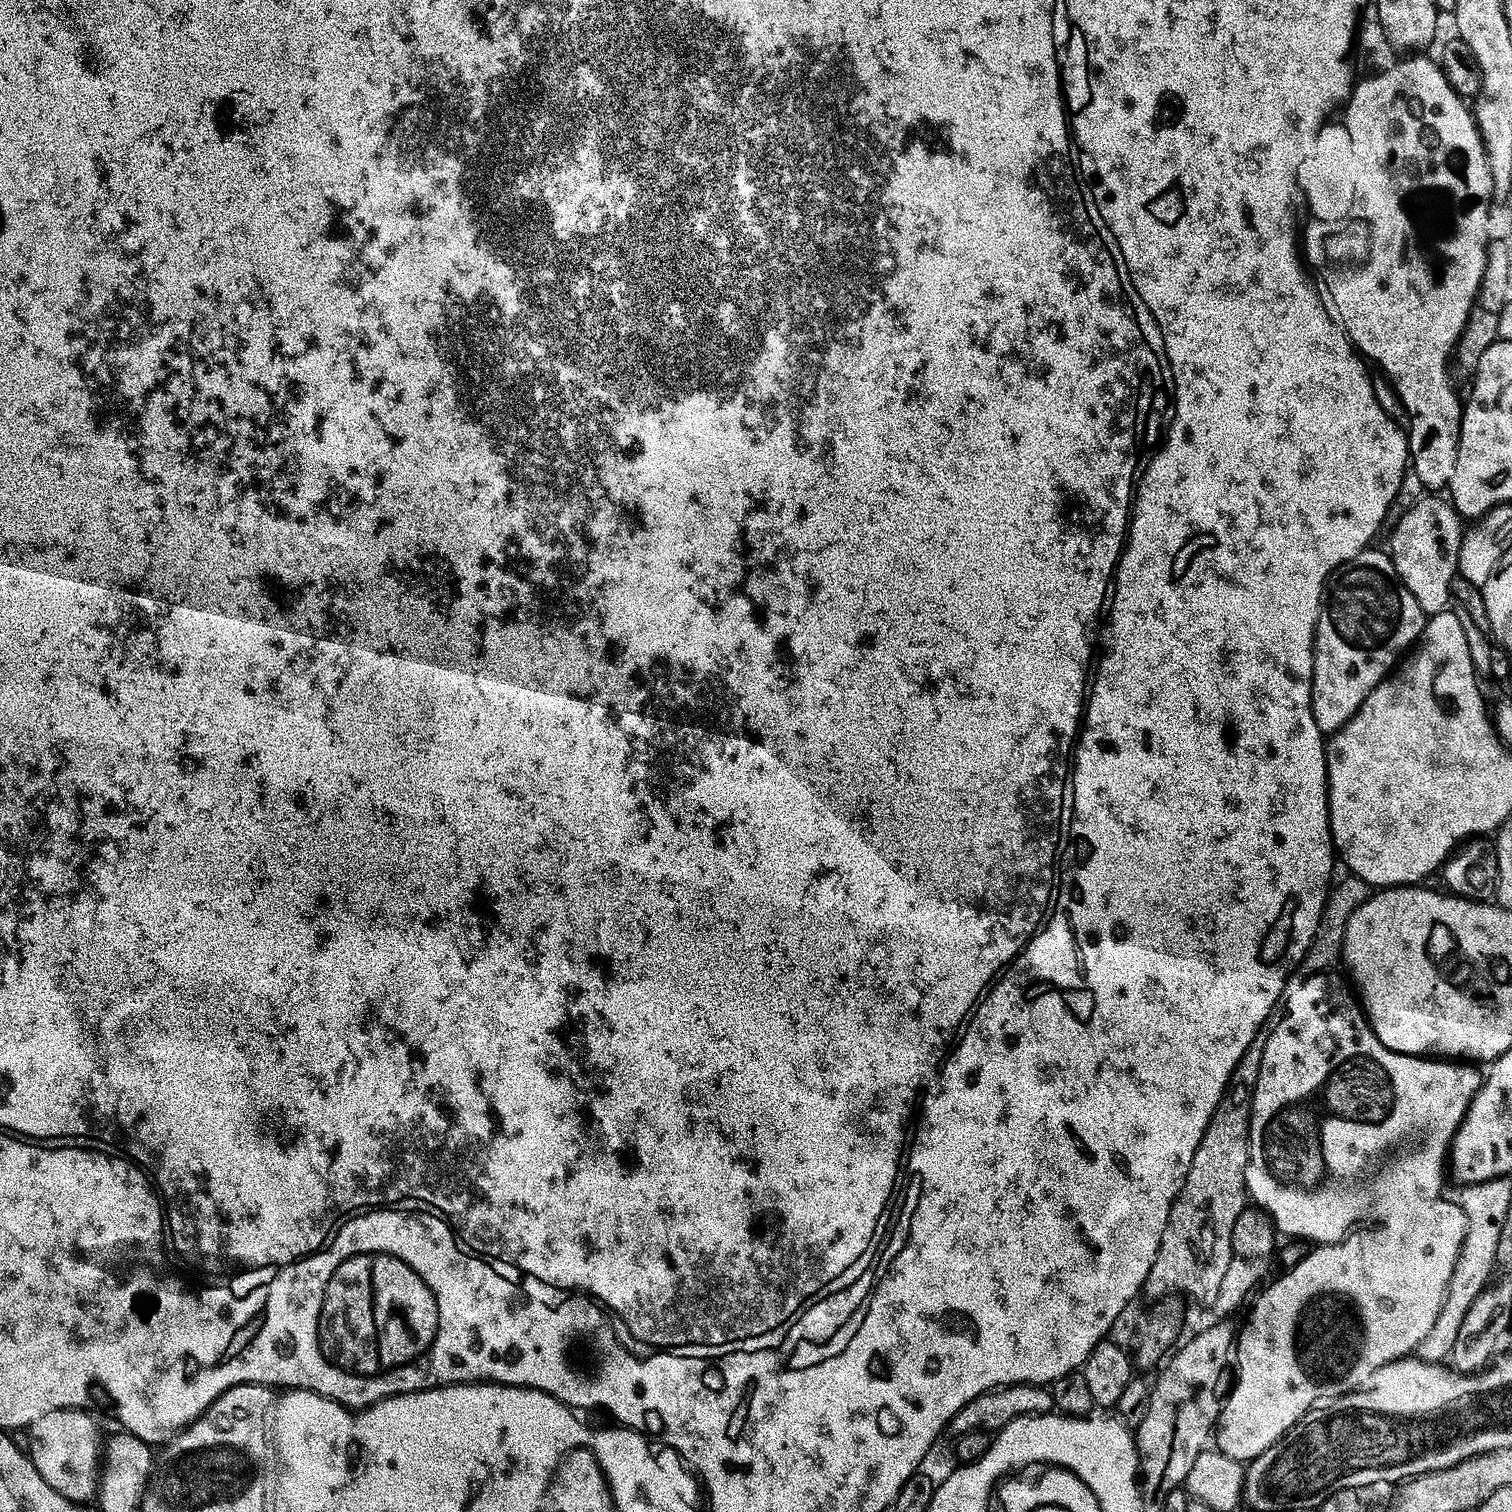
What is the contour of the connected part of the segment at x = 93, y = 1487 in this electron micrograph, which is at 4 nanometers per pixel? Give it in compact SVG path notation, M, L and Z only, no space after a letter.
M84 1410L51 1412L46 1418L38 1418L27 1433L27 1451L42 1478L62 1498L73 1500L81 1506L87 1500L95 1501L102 1485L102 1440L96 1420Z

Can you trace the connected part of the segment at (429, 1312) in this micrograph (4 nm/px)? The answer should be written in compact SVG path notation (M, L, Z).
M386 1254L376 1266L378 1368L436 1368L434 1292L422 1272L408 1260Z

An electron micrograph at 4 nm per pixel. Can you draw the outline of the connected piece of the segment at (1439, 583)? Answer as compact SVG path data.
M1436 494L1425 497L1409 510L1408 516L1401 518L1392 536L1390 555L1406 590L1418 598L1418 606L1422 606L1425 617L1431 618L1449 611L1452 583L1457 582L1460 576L1459 554L1463 548L1466 524L1463 516L1447 499Z

